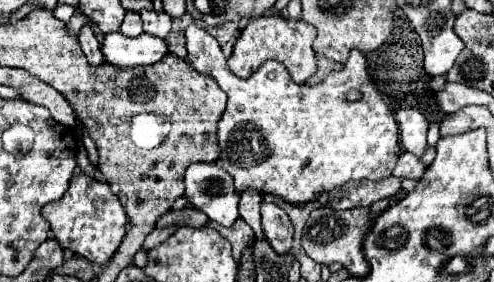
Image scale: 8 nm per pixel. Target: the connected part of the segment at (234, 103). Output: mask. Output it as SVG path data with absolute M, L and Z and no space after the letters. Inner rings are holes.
M196 24L186 30L186 48L186 62L198 74L214 78L216 84L228 94L226 110L218 122L218 142L222 148L222 168L234 178L234 188L238 194L246 188L254 188L260 194L280 196L290 204L304 204L314 200L320 192L328 192L338 184L346 184L348 180L380 180L392 174L400 152L398 126L392 110L384 104L382 96L372 84L366 70L366 58L360 50L350 52L350 58L340 72L332 72L322 84L306 86L296 84L280 62L264 62L246 80L234 76L226 66L226 56L218 42ZM350 88L356 88L362 98L356 102L346 102L344 94Z

